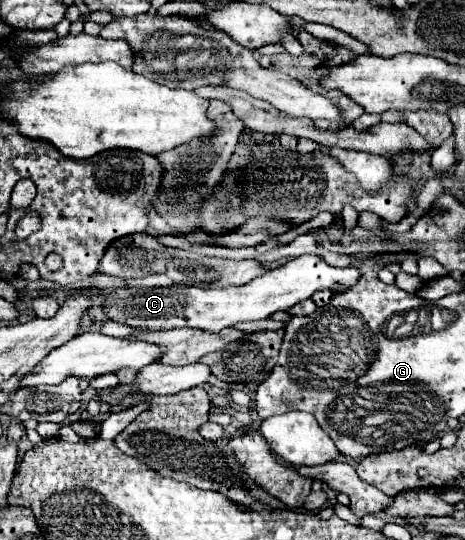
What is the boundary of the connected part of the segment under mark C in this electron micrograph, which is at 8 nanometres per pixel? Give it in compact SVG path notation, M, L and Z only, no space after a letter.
M300 255L280 267L266 269L260 277L252 279L246 285L232 285L232 287L220 287L220 289L200 289L194 285L178 285L170 283L166 275L154 275L148 279L130 279L128 289L122 289L120 295L116 295L116 301L112 305L106 305L104 311L108 319L130 325L130 327L142 327L142 329L152 329L152 331L164 331L164 329L174 329L174 327L196 327L196 329L208 329L208 331L222 331L224 327L232 327L238 321L260 321L270 317L276 311L290 309L292 305L312 297L320 289L332 289L334 285L344 285L352 287L360 279L360 267L350 265L350 267L332 267L318 255Z

